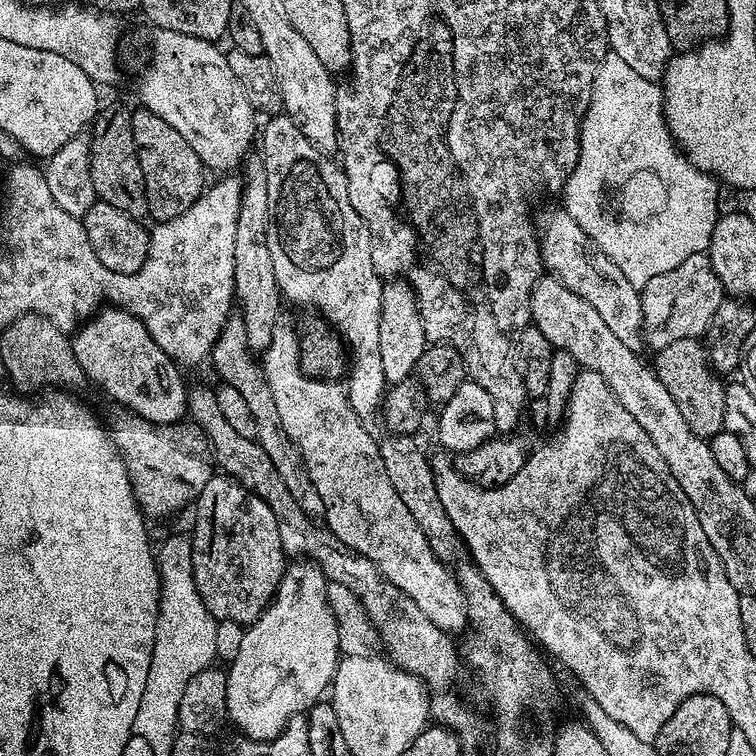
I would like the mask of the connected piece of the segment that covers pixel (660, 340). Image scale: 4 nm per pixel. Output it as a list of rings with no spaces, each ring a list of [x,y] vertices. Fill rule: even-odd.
[[[700,252],[686,258],[674,270],[652,278],[640,292],[640,318],[646,344],[653,350],[662,349],[680,338],[700,338],[714,318],[718,306],[726,298],[712,260]]]

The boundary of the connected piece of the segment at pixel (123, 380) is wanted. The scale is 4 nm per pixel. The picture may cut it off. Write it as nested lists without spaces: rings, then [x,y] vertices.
[[[115,306],[105,307],[75,329],[71,342],[74,358],[78,358],[85,377],[89,381],[93,380],[110,399],[116,400],[112,402],[131,408],[133,412],[137,412],[139,416],[155,424],[179,424],[185,419],[186,413],[189,411],[190,388],[189,385],[184,385],[184,376],[180,373],[183,371],[175,360],[171,360],[153,342],[150,334],[136,316]]]

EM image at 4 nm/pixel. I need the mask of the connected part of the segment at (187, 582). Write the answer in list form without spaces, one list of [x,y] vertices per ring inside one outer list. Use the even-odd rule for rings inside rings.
[[[174,534],[168,537],[162,544],[161,548],[157,549],[157,568],[159,570],[160,578],[160,608],[159,617],[156,619],[156,632],[155,632],[155,646],[152,651],[150,670],[147,672],[146,688],[143,691],[142,699],[139,702],[138,713],[134,716],[134,726],[133,730],[140,730],[140,732],[150,732],[152,738],[156,738],[156,746],[160,750],[166,750],[168,744],[173,744],[175,740],[176,733],[179,727],[179,717],[180,717],[180,706],[182,698],[184,697],[185,691],[189,686],[189,683],[200,672],[204,672],[205,669],[211,667],[216,657],[216,647],[215,647],[215,637],[217,634],[217,626],[219,621],[209,612],[209,608],[204,602],[202,602],[201,595],[198,594],[197,583],[194,582],[194,578],[190,578],[193,574],[193,548],[192,540],[189,535]]]

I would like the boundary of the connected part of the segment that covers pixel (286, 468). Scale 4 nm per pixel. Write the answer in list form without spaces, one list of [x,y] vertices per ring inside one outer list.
[[[240,318],[229,319],[227,326],[224,327],[224,333],[218,338],[218,342],[212,348],[210,364],[216,367],[216,372],[225,383],[232,384],[242,398],[246,398],[246,406],[250,406],[250,414],[254,414],[256,423],[256,435],[254,437],[257,444],[266,450],[270,462],[274,462],[274,470],[286,482],[286,490],[302,506],[302,510],[308,516],[320,518],[325,515],[323,500],[319,497],[318,490],[311,484],[310,474],[303,462],[303,456],[299,452],[295,441],[287,436],[283,429],[282,419],[278,414],[277,403],[274,402],[274,394],[267,384],[264,373],[254,361],[253,353],[248,347],[244,321]]]

